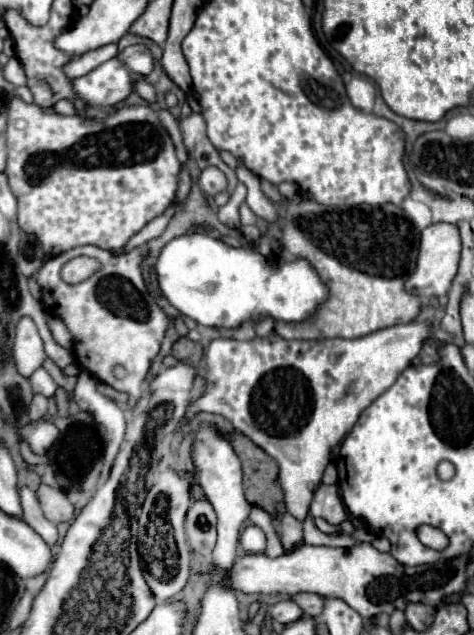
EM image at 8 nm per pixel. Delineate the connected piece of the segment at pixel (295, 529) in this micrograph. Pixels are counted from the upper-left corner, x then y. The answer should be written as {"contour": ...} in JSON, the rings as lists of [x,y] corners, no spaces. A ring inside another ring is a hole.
{"contour":[[[281,514],[279,516],[281,520],[281,526],[285,528],[285,550],[293,550],[297,544],[301,544],[301,538],[303,538],[303,528],[301,528],[301,522],[297,522],[291,514]]]}

